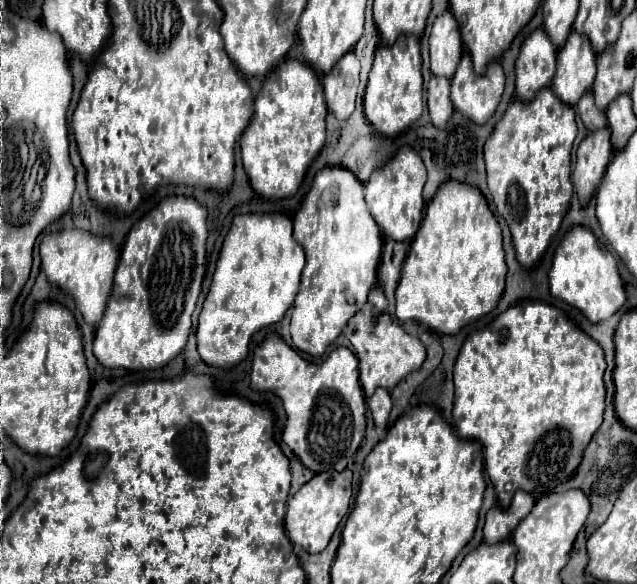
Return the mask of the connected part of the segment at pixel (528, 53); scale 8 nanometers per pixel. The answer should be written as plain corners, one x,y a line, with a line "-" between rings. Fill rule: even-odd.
537,28
521,46
515,74
517,74
517,98
527,102
533,100
541,88
549,86
555,72
555,56
549,36
543,28

